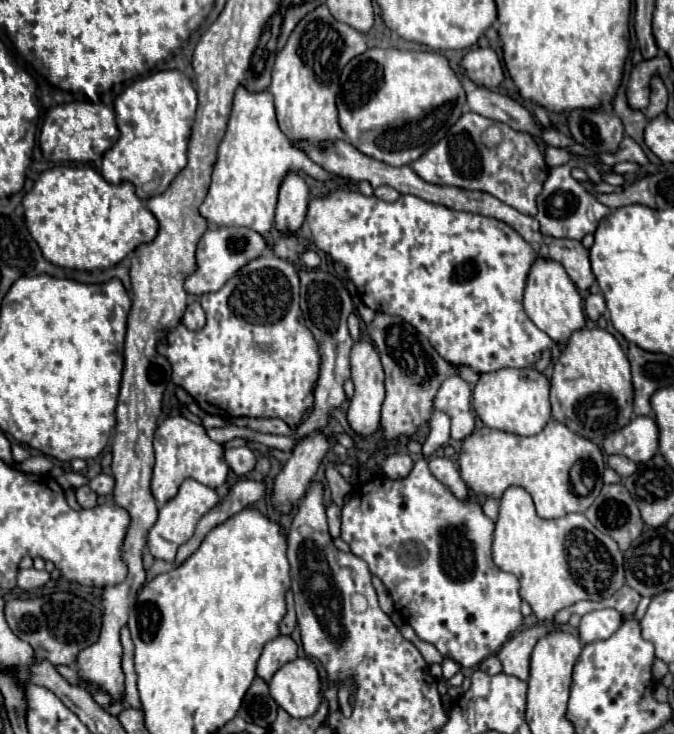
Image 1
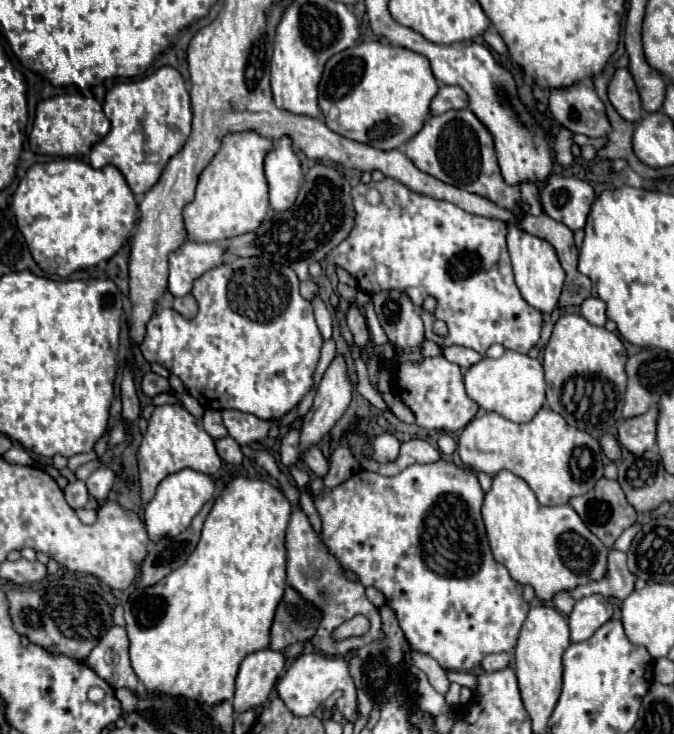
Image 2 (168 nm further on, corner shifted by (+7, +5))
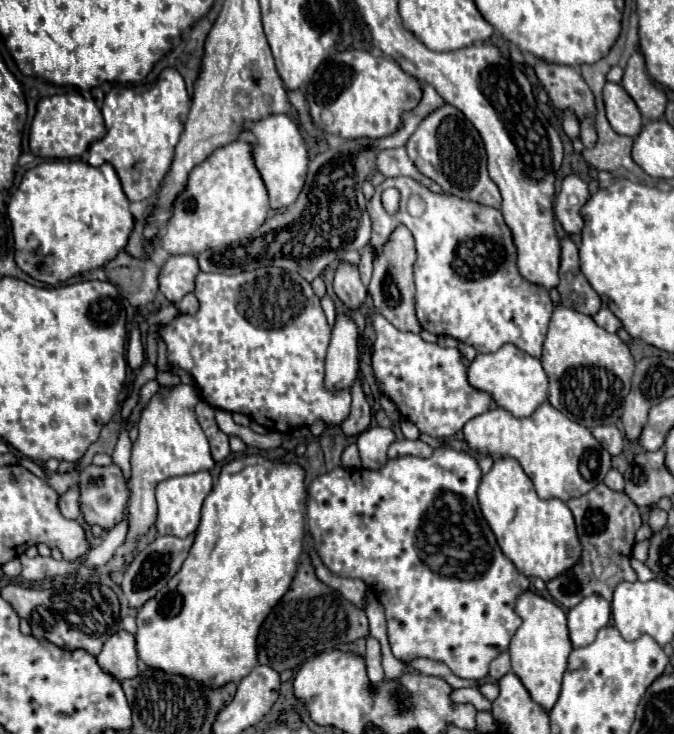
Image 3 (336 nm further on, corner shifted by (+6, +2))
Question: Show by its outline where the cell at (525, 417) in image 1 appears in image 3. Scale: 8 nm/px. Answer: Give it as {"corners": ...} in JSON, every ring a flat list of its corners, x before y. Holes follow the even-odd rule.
{"corners":[[504,344,492,354,478,354,468,368,468,382,472,388,486,392,496,402,496,406,508,410,516,418,530,416,540,404,546,402,548,392,548,376,540,360,528,356,514,344]]}

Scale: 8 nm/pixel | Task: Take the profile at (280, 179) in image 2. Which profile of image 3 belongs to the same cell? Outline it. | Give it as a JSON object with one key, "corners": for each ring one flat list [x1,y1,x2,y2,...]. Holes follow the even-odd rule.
{"corners":[[266,116,264,120,258,120,252,126,252,132,256,136,256,148,254,148,254,160,256,168,260,170,260,176,268,188,270,194,270,208,280,210,290,206,296,196,300,194,300,188,304,186,306,166,308,166,308,152,304,138,288,116]]}

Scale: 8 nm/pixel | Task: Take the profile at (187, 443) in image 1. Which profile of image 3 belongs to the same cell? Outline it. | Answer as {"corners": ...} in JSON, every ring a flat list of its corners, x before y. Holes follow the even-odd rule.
{"corners":[[178,384,174,388,160,388,156,396,146,404,142,410,140,422,138,422,138,440,132,444,132,478,128,482,130,486,130,502,128,502,128,512,130,512,130,528,126,542,116,550,114,558,98,568,100,572,118,572,120,566,128,560,130,552,136,546,136,540,148,532,150,526,154,526,156,520,156,498,154,498,154,488,158,482,182,476,182,474,192,474,200,470,212,470,214,460,210,454,210,444,208,438,204,436,204,430,200,428,194,406,198,402,198,394,192,384]]}

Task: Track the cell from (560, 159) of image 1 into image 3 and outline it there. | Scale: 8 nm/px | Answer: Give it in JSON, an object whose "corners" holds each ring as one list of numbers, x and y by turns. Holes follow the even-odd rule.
{"corners":[[566,112,566,114,564,114,562,128,564,128,564,132,566,132,566,136,568,136,570,140,574,140,574,138,580,136,580,124,578,124,578,120,576,120,576,116,574,116,572,112]]}

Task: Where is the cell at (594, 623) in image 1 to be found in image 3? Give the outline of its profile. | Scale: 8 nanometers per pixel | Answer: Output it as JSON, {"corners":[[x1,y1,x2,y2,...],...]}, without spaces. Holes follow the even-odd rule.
{"corners":[[586,596,576,608,568,612,568,630,574,646,588,646,600,628,610,620,610,602,602,596]]}

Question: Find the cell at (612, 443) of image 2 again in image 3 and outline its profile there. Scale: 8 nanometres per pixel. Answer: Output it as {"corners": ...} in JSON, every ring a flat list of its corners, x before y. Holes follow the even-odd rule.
{"corners":[[600,426,592,430,592,436,600,442,604,450,610,452,610,456,618,456,624,446,624,438,616,426]]}

